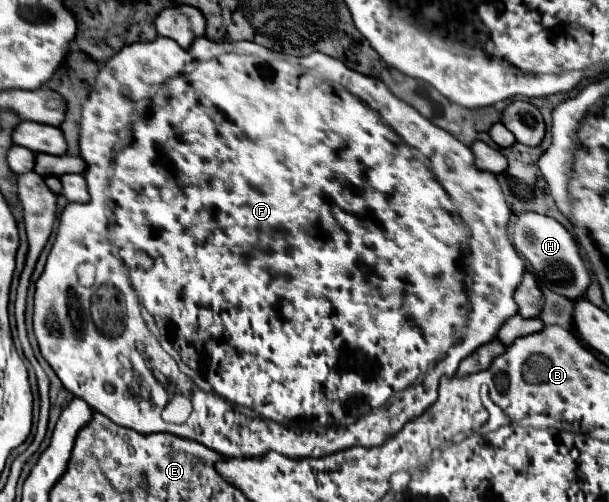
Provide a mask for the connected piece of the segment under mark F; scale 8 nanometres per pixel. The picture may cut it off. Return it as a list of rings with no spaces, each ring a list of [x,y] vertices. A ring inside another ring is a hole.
[[[158,36],[158,37],[157,37],[157,38],[156,38],[156,39],[155,39],[155,40],[154,40],[154,41],[152,41],[152,42],[151,42],[151,41],[149,41],[149,42],[145,42],[145,43],[143,43],[143,42],[139,42],[139,43],[135,43],[135,45],[125,45],[125,47],[123,47],[123,49],[121,49],[121,51],[119,51],[119,53],[117,53],[117,55],[113,55],[113,57],[111,57],[111,59],[109,59],[109,61],[107,61],[107,63],[105,63],[105,65],[103,65],[103,67],[101,67],[101,71],[99,71],[99,75],[97,75],[97,79],[95,79],[95,85],[93,85],[93,89],[91,89],[91,93],[89,93],[89,97],[87,97],[87,101],[85,101],[85,103],[83,103],[83,109],[81,109],[81,123],[79,123],[79,157],[81,157],[81,159],[83,159],[83,161],[85,161],[85,163],[87,163],[87,169],[85,169],[85,173],[83,173],[83,177],[84,177],[84,178],[85,178],[85,180],[86,180],[86,182],[87,182],[87,187],[88,187],[88,191],[89,191],[89,194],[90,194],[90,201],[87,201],[87,203],[69,203],[69,205],[67,205],[67,207],[65,207],[65,209],[63,209],[63,211],[61,211],[61,217],[59,217],[59,227],[57,227],[57,235],[55,235],[55,243],[53,243],[53,247],[51,247],[51,253],[49,253],[49,257],[47,257],[47,263],[45,263],[45,269],[43,269],[43,273],[41,273],[41,277],[39,277],[39,279],[37,279],[37,283],[35,283],[35,305],[33,305],[33,307],[35,307],[35,309],[33,309],[33,331],[35,331],[35,337],[37,337],[37,345],[39,345],[39,351],[41,351],[41,355],[43,355],[43,357],[45,357],[45,361],[47,361],[47,363],[49,363],[49,365],[51,365],[51,369],[53,369],[53,371],[55,371],[55,373],[57,373],[57,377],[59,377],[59,379],[61,379],[61,383],[63,383],[63,387],[65,387],[65,389],[67,389],[67,391],[71,391],[71,393],[73,393],[73,395],[75,395],[75,397],[79,397],[79,399],[83,399],[83,401],[85,401],[85,403],[87,403],[87,405],[89,405],[89,407],[93,407],[93,411],[97,411],[97,413],[103,413],[103,415],[105,415],[105,417],[109,417],[109,419],[111,419],[111,421],[113,421],[113,423],[117,423],[117,425],[121,425],[121,427],[129,427],[129,429],[135,429],[135,431],[137,431],[137,433],[145,433],[145,435],[151,435],[151,433],[171,433],[171,435],[177,435],[177,437],[185,437],[185,439],[191,439],[191,441],[197,441],[197,443],[201,443],[201,445],[205,445],[205,447],[209,447],[209,449],[213,449],[213,451],[217,451],[217,453],[221,453],[221,455],[227,455],[227,457],[239,457],[239,459],[249,459],[249,457],[263,457],[263,455],[267,455],[267,453],[269,453],[269,451],[275,451],[275,453],[279,453],[279,455],[285,455],[285,457],[289,457],[289,459],[297,459],[297,461],[299,461],[299,459],[305,459],[305,457],[315,457],[315,459],[317,459],[317,457],[325,457],[325,455],[333,455],[333,453],[337,453],[337,451],[343,451],[343,449],[349,449],[349,447],[357,447],[357,445],[361,445],[361,447],[377,447],[377,445],[383,445],[383,443],[385,443],[385,441],[387,441],[387,439],[391,439],[391,437],[393,437],[393,435],[395,435],[395,433],[399,433],[399,431],[401,431],[401,429],[403,429],[403,425],[405,425],[405,423],[409,423],[409,421],[413,421],[413,419],[417,419],[417,417],[419,417],[419,415],[421,415],[421,413],[423,413],[423,411],[427,411],[427,409],[429,409],[429,407],[431,407],[431,405],[433,405],[433,403],[435,403],[435,399],[437,399],[437,385],[439,385],[439,381],[441,381],[441,377],[453,377],[453,375],[455,375],[455,371],[457,371],[457,367],[459,367],[459,363],[461,363],[461,359],[465,359],[465,357],[467,357],[467,355],[471,355],[471,353],[473,353],[473,351],[475,351],[475,349],[477,349],[477,347],[481,347],[481,345],[485,345],[485,343],[487,343],[487,341],[491,341],[491,339],[493,339],[493,337],[495,337],[495,335],[497,335],[497,331],[499,331],[499,327],[501,327],[501,325],[503,325],[503,321],[507,321],[507,319],[509,319],[509,318],[510,318],[510,317],[513,317],[513,315],[515,315],[515,313],[517,313],[517,303],[515,303],[515,301],[513,301],[513,293],[515,293],[515,287],[517,287],[517,285],[519,285],[519,281],[521,281],[521,277],[523,277],[523,273],[525,273],[525,265],[523,265],[523,259],[521,259],[521,257],[519,257],[519,255],[517,255],[517,251],[515,251],[515,247],[513,247],[513,245],[511,245],[511,241],[509,241],[509,237],[507,237],[507,221],[509,221],[509,215],[511,215],[511,211],[509,211],[509,205],[507,205],[507,201],[505,201],[505,197],[503,197],[503,191],[501,191],[501,187],[499,187],[499,183],[497,183],[497,179],[495,179],[495,175],[493,175],[493,173],[487,173],[487,171],[479,171],[479,169],[475,169],[475,163],[473,163],[473,153],[471,153],[471,149],[469,149],[469,147],[465,147],[465,145],[463,145],[463,143],[461,143],[461,141],[457,141],[457,139],[455,139],[455,137],[453,137],[453,135],[451,135],[451,133],[447,133],[447,131],[445,131],[445,129],[441,129],[441,127],[437,127],[437,125],[433,125],[433,123],[431,123],[431,121],[429,121],[429,119],[425,119],[425,117],[423,117],[423,115],[421,115],[421,113],[419,113],[419,111],[415,111],[415,109],[413,109],[413,107],[411,107],[411,105],[407,105],[407,103],[405,103],[405,101],[401,101],[401,99],[397,99],[397,97],[395,97],[395,95],[393,95],[393,93],[391,93],[391,91],[389,91],[389,89],[387,89],[387,87],[385,87],[385,85],[383,85],[383,83],[381,83],[381,81],[379,81],[379,79],[375,79],[375,77],[367,77],[367,75],[361,75],[361,73],[357,73],[357,71],[353,71],[353,69],[347,69],[347,67],[345,67],[345,65],[343,65],[343,63],[341,63],[341,61],[337,61],[337,59],[333,59],[333,57],[329,57],[329,55],[325,55],[325,53],[319,53],[319,51],[315,51],[315,53],[311,53],[311,55],[307,55],[307,57],[301,57],[301,59],[299,59],[299,58],[300,58],[300,57],[295,57],[295,56],[293,56],[293,55],[289,55],[289,54],[286,54],[286,53],[283,53],[283,52],[277,52],[277,51],[273,51],[273,50],[270,50],[270,49],[267,49],[267,48],[265,48],[265,47],[263,47],[263,46],[261,46],[261,45],[259,45],[259,44],[256,44],[256,43],[255,43],[255,42],[251,42],[251,41],[237,41],[237,42],[231,42],[231,43],[227,43],[227,42],[214,42],[214,41],[211,41],[211,40],[209,40],[209,39],[207,39],[207,37],[205,37],[205,36],[203,36],[203,37],[198,37],[198,38],[197,38],[197,41],[195,41],[195,45],[193,45],[193,47],[191,47],[191,49],[187,49],[187,50],[185,50],[185,49],[183,49],[183,48],[181,48],[181,47],[180,47],[180,46],[179,46],[179,45],[177,45],[177,43],[175,43],[175,41],[173,41],[173,40],[172,40],[172,39],[169,39],[169,38],[166,38],[166,37],[162,37],[162,36]],[[167,247],[171,247],[171,263],[167,263],[167,259],[165,259],[165,249],[167,249]],[[87,261],[89,261],[89,263],[93,263],[93,265],[95,265],[95,267],[97,267],[97,275],[95,275],[95,285],[91,285],[91,287],[83,287],[83,285],[81,285],[81,283],[79,283],[79,281],[77,281],[77,273],[75,273],[75,271],[77,271],[77,265],[81,265],[81,263],[87,263]],[[131,285],[132,285],[132,287],[133,287],[133,289],[135,289],[135,293],[137,293],[137,297],[139,297],[139,301],[141,301],[141,303],[143,303],[143,307],[145,307],[145,309],[147,309],[147,311],[149,311],[149,315],[151,315],[151,317],[153,317],[153,319],[155,319],[155,325],[157,325],[157,329],[159,329],[159,333],[161,333],[161,335],[163,335],[163,337],[169,337],[169,333],[171,333],[171,345],[173,345],[173,349],[175,349],[175,351],[177,351],[177,353],[179,353],[179,355],[181,355],[181,361],[183,361],[183,363],[187,363],[187,365],[189,365],[189,367],[191,367],[191,369],[195,369],[195,371],[197,371],[197,373],[199,373],[199,375],[201,375],[201,377],[203,377],[203,379],[205,379],[205,381],[207,381],[207,383],[209,383],[209,385],[211,385],[211,389],[213,389],[213,393],[215,393],[215,395],[213,395],[213,393],[211,393],[211,401],[203,401],[203,405],[211,405],[211,409],[199,409],[199,413],[191,413],[191,415],[189,415],[189,419],[187,419],[187,421],[185,421],[185,423],[183,423],[183,425],[173,425],[173,423],[165,423],[165,421],[163,421],[163,419],[161,419],[161,409],[157,409],[157,407],[155,407],[155,405],[153,405],[153,403],[151,403],[151,401],[145,401],[145,399],[143,399],[143,397],[141,397],[141,393],[139,393],[139,383],[137,383],[137,379],[135,379],[135,377],[133,377],[133,371],[131,371],[131,361],[129,361],[129,357],[131,357],[131,351],[133,351],[133,349],[135,349],[135,345],[137,345],[137,331],[139,331],[139,327],[141,327],[141,323],[143,323],[143,319],[141,319],[141,311],[139,311],[139,305],[137,305],[137,297],[135,297],[135,293],[133,293],[133,289],[131,289]],[[359,403],[365,403],[365,405],[369,405],[369,413],[367,413],[367,415],[361,415],[361,417],[359,417],[359,419],[357,419],[357,421],[355,421],[355,423],[351,423],[351,425],[347,425],[347,427],[345,427],[345,425],[339,425],[339,421],[343,421],[343,419],[345,419],[345,417],[347,417],[347,413],[349,413],[349,407],[355,407],[355,405],[359,405]]]

